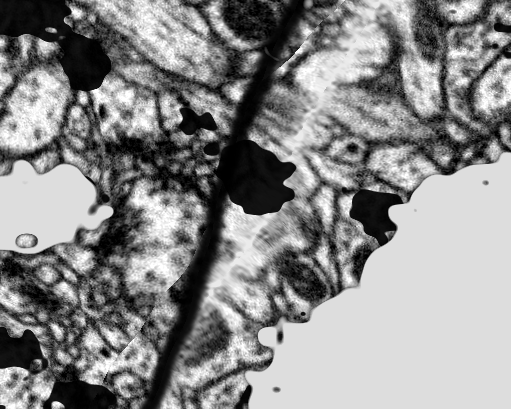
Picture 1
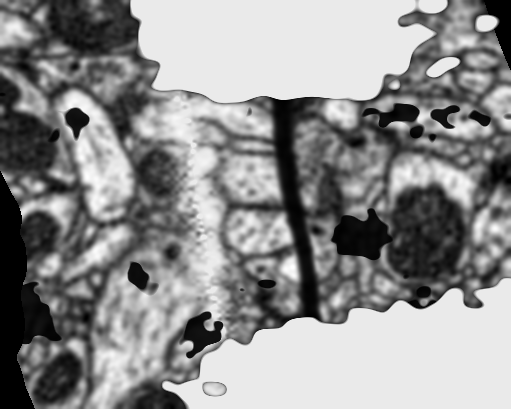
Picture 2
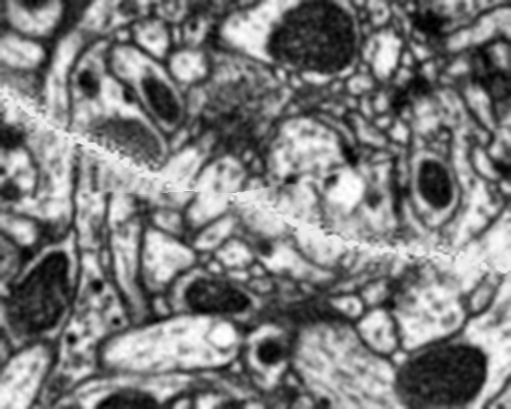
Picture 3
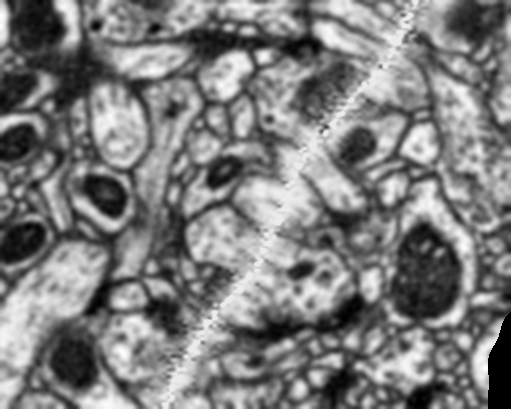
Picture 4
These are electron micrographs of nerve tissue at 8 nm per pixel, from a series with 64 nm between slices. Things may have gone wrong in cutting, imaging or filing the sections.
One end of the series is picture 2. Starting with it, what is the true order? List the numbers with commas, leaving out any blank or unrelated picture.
2, 3, 4, 1

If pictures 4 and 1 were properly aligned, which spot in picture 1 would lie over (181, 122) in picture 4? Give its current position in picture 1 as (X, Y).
(343, 113)

